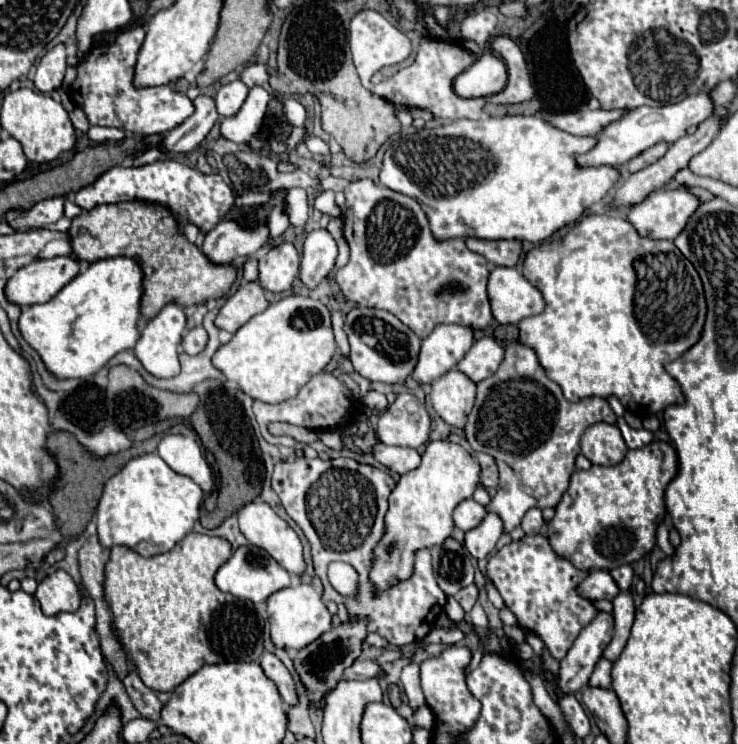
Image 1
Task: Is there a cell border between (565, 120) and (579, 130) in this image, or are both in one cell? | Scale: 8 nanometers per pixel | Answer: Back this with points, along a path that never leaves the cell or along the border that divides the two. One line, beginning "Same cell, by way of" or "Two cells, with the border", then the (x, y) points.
Same cell, by way of (573, 122)

